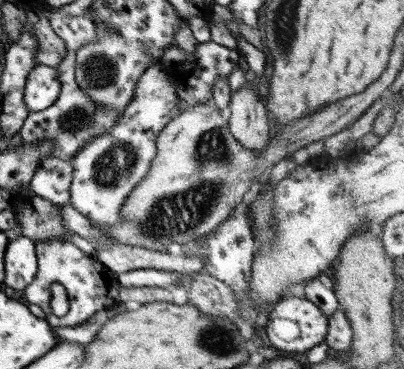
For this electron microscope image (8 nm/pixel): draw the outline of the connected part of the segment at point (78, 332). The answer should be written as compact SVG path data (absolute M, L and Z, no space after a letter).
M122 307L105 308L97 313L89 316L87 321L81 322L77 326L67 326L62 328L54 328L55 333L55 345L67 341L67 343L79 343L79 345L85 345L91 342L91 339L95 337L95 333L101 328L101 324L106 322L111 316L115 316L117 312L123 311Z

